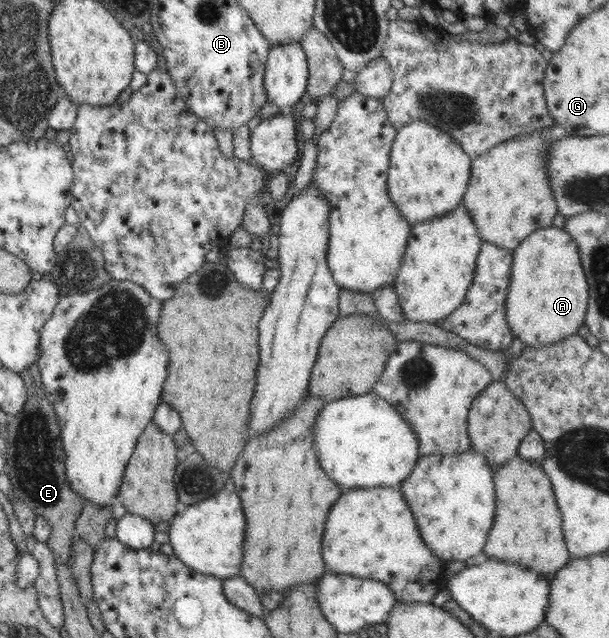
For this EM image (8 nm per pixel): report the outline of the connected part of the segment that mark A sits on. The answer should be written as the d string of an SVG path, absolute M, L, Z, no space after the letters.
M555 226L530 233L514 249L505 315L510 332L525 346L551 345L577 334L588 308L589 283L577 244Z

